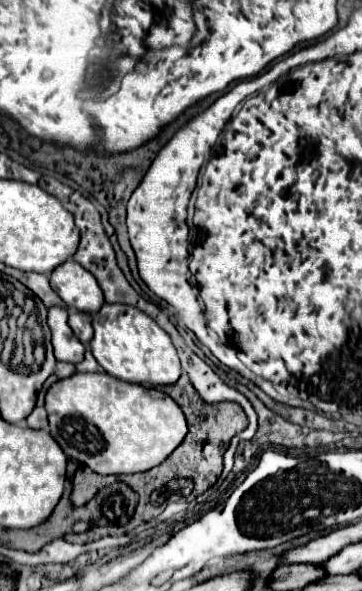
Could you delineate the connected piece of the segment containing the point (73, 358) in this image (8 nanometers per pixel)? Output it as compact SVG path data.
M51 306L47 314L47 324L51 328L51 344L53 344L53 354L61 362L71 362L79 364L83 362L85 346L79 342L79 338L73 334L73 330L67 324L69 312L61 306Z

